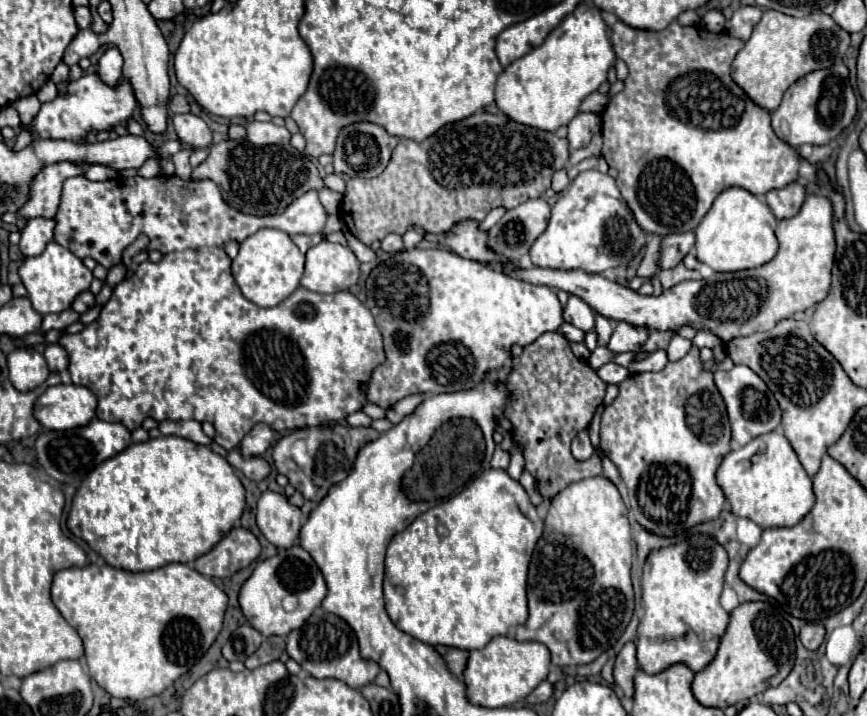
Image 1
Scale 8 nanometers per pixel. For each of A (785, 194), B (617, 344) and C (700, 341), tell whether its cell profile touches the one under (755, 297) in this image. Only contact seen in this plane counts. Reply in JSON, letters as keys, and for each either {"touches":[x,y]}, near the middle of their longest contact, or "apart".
{"A":{"touches":[797,212]},"B":{"touches":[634,326]},"C":{"touches":[713,333]}}

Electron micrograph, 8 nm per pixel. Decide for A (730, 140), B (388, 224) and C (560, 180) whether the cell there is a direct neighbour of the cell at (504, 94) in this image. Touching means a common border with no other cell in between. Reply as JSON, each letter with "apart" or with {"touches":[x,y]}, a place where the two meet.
{"A":{"touches":[611,44]},"B":{"touches":[524,124]},"C":"apart"}

